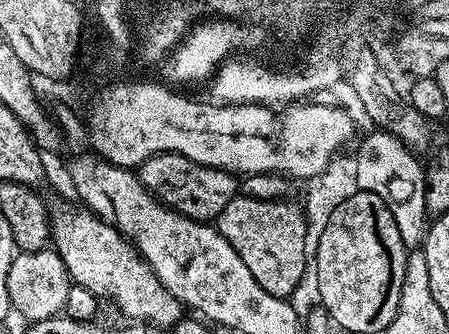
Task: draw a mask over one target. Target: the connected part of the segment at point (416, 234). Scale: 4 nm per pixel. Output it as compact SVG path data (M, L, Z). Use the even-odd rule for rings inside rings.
M379 129L372 132L361 143L360 153L356 161L354 159L353 171L358 188L382 197L390 213L394 214L404 246L409 249L419 248L428 228L423 164L418 163L417 156L397 137Z

